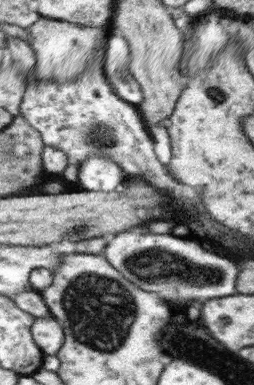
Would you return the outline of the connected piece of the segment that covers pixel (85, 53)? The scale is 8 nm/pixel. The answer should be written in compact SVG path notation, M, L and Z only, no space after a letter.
M41 17L33 26L26 27L28 37L24 39L30 46L34 61L32 63L36 79L56 79L74 81L78 73L84 72L92 59L103 58L107 32L100 28L80 26Z

